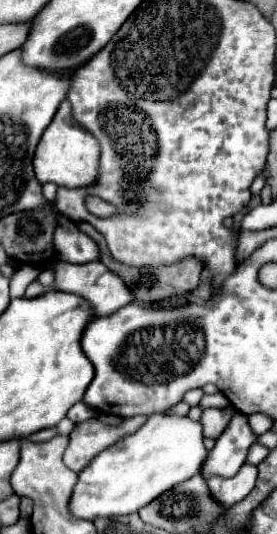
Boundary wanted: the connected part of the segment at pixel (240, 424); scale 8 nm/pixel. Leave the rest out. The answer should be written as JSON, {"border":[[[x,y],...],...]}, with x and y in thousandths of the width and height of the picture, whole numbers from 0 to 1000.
{"border":[[[859,775],[830,787],[801,816],[780,824],[780,835],[751,846],[751,858],[729,865],[729,891],[845,891],[888,861],[895,839],[924,828],[924,813],[903,805],[881,775]]]}

